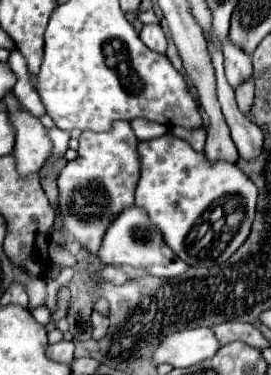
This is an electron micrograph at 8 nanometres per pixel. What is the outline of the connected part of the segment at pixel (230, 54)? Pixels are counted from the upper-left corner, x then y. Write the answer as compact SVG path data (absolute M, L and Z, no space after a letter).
M230 40L224 42L224 66L226 78L232 88L252 78L252 58L244 54L238 46L234 46Z

